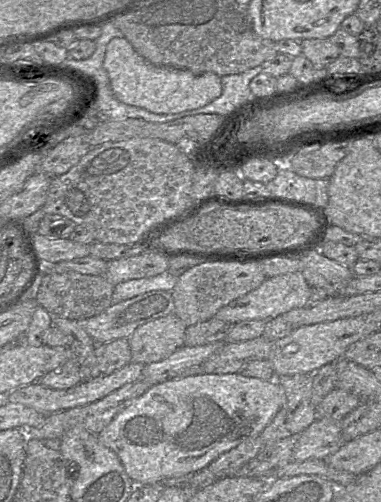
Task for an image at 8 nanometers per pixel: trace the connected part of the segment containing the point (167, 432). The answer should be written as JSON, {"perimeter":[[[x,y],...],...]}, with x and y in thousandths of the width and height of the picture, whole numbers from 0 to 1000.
{"perimeter":[[[625,741],[465,751],[396,769],[315,819],[255,871],[310,906],[328,940],[357,966],[412,968],[444,952],[530,936],[643,875],[682,869],[748,799],[745,775],[722,755],[688,757]]]}

